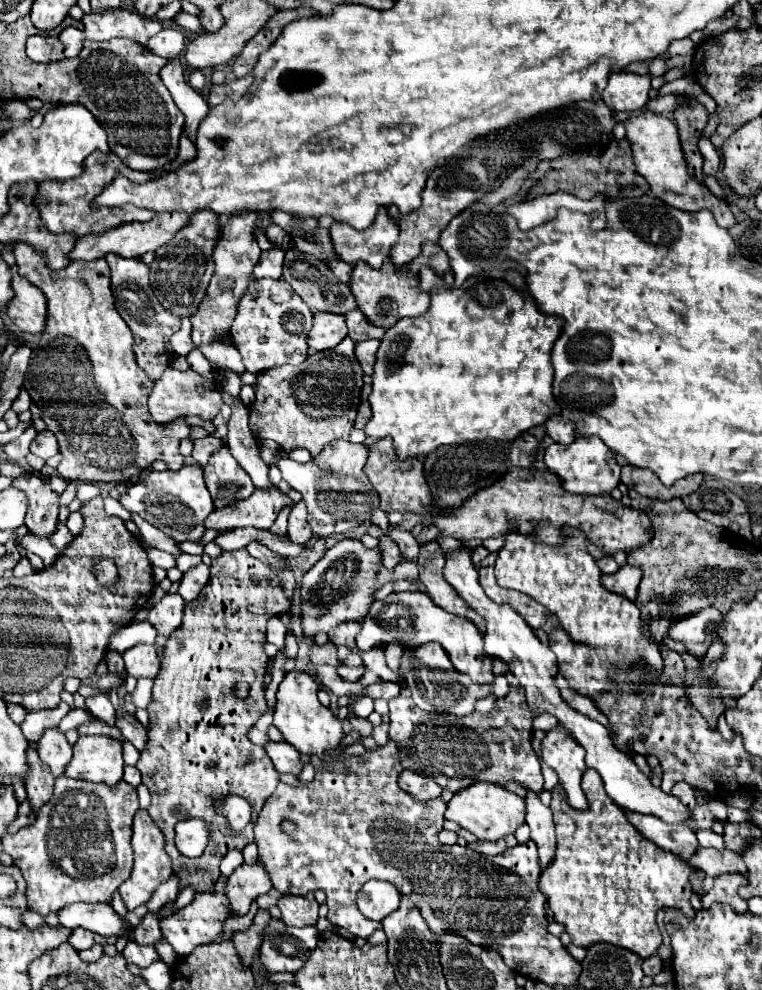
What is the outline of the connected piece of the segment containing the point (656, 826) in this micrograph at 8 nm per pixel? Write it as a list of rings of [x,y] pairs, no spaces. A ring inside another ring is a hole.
[[[626,811],[626,817],[646,839],[682,859],[690,859],[698,849],[696,835],[690,827],[670,827],[668,823],[662,823],[658,817],[638,815],[632,811]]]

